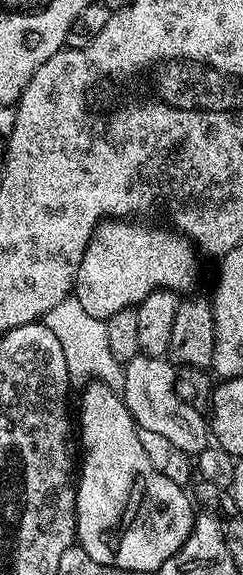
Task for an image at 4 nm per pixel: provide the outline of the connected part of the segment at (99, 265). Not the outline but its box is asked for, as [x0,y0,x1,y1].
[75,219,198,321]

